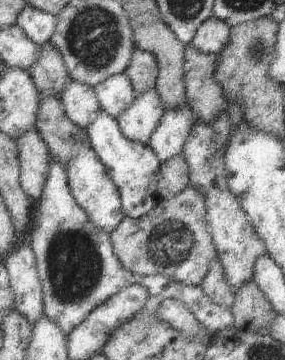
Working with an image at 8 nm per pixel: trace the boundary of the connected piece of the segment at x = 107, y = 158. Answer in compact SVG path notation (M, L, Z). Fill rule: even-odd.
M103 111L97 112L95 120L89 124L85 132L95 156L101 160L101 164L105 166L107 174L117 187L124 216L141 219L148 212L155 210L161 199L157 192L157 172L161 163L151 147L125 138L115 118Z

